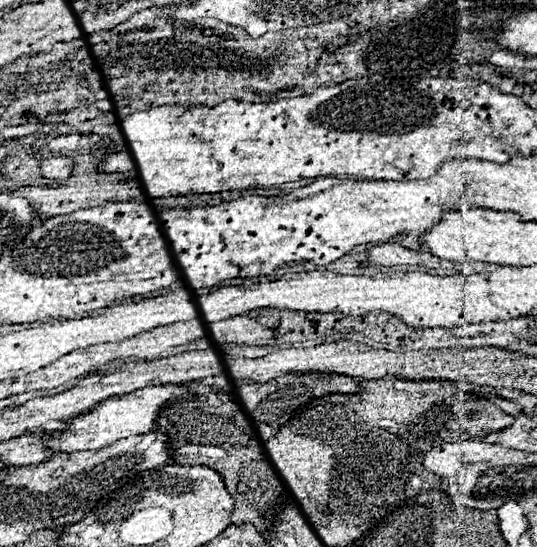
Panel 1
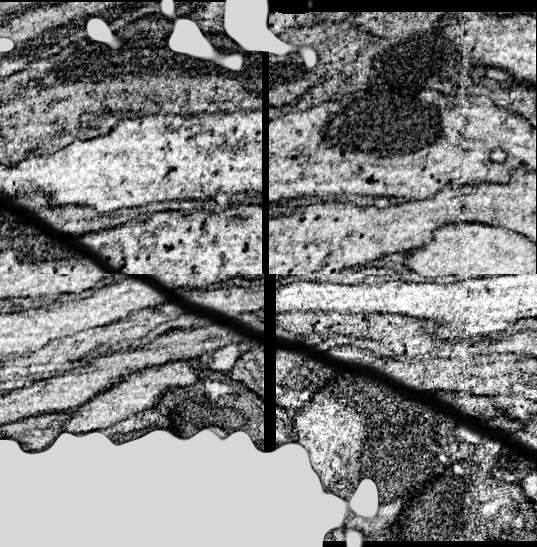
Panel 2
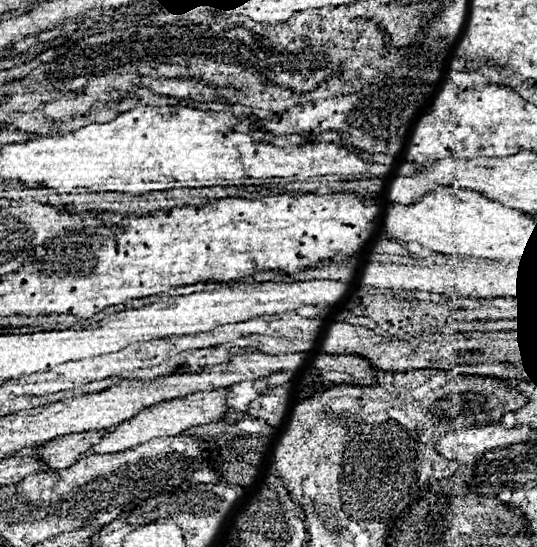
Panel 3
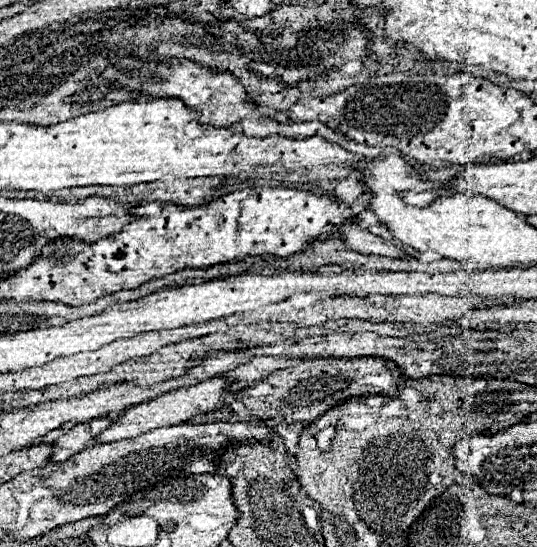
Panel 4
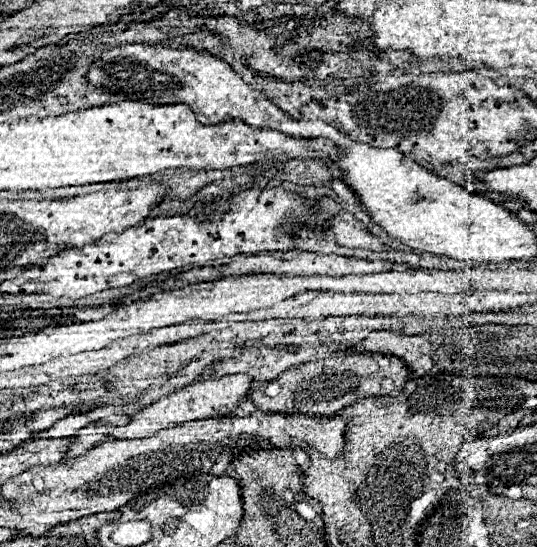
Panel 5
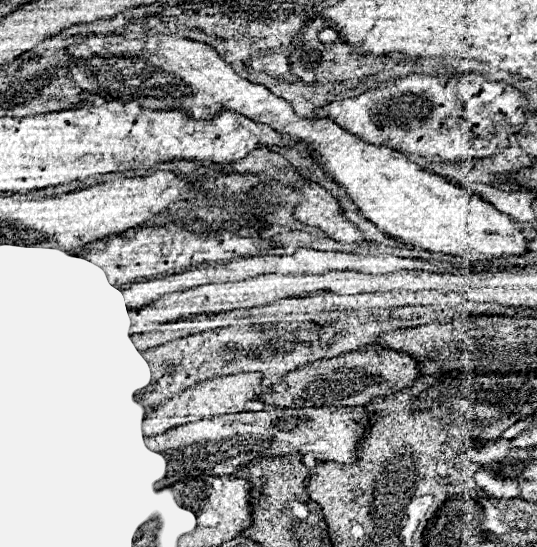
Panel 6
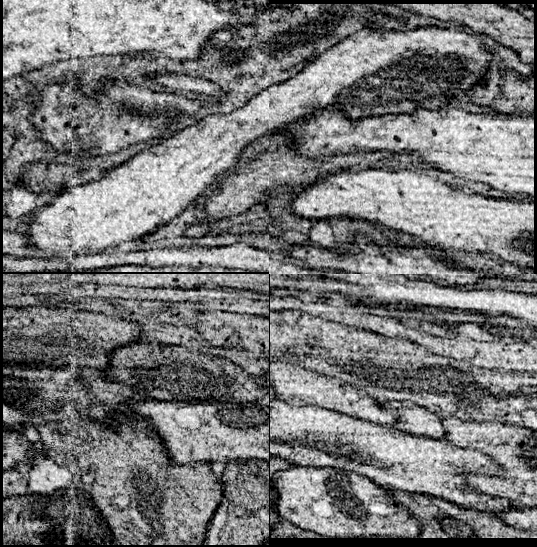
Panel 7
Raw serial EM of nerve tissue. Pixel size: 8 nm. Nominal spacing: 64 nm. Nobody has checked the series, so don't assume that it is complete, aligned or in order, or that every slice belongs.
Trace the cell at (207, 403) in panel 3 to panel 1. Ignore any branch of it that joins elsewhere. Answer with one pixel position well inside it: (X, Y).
(131, 415)

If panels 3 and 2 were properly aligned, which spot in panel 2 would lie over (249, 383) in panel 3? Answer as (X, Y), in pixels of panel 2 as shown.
(237, 345)

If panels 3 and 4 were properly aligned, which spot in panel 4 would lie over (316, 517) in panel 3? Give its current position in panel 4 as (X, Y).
(328, 523)

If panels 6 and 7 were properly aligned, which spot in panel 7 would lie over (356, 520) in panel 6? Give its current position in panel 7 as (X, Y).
(182, 517)

